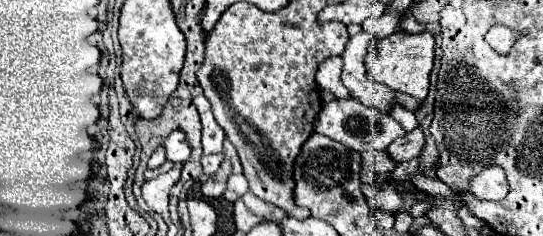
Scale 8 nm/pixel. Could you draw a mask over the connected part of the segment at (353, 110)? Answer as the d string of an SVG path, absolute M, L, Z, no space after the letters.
M354 98L324 102L318 120L314 122L314 130L360 154L366 150L386 150L390 142L404 134L404 128L390 114L382 114L382 110L370 110L368 106L362 106L362 102L354 102Z

